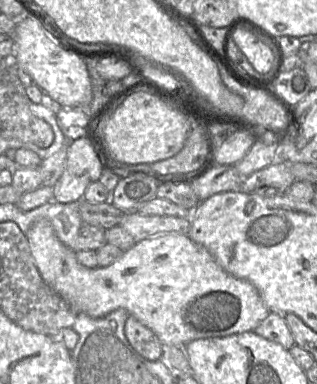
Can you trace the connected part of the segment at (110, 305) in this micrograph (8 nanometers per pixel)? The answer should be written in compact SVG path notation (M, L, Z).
M47 219L34 222L26 233L26 238L42 279L75 313L100 318L116 309L125 309L129 315L149 328L162 346L183 348L197 339L225 337L253 331L270 313L257 289L249 281L228 274L204 246L185 234L168 233L141 240L123 252L110 266L94 269L87 269L78 263L76 252L58 239Z

